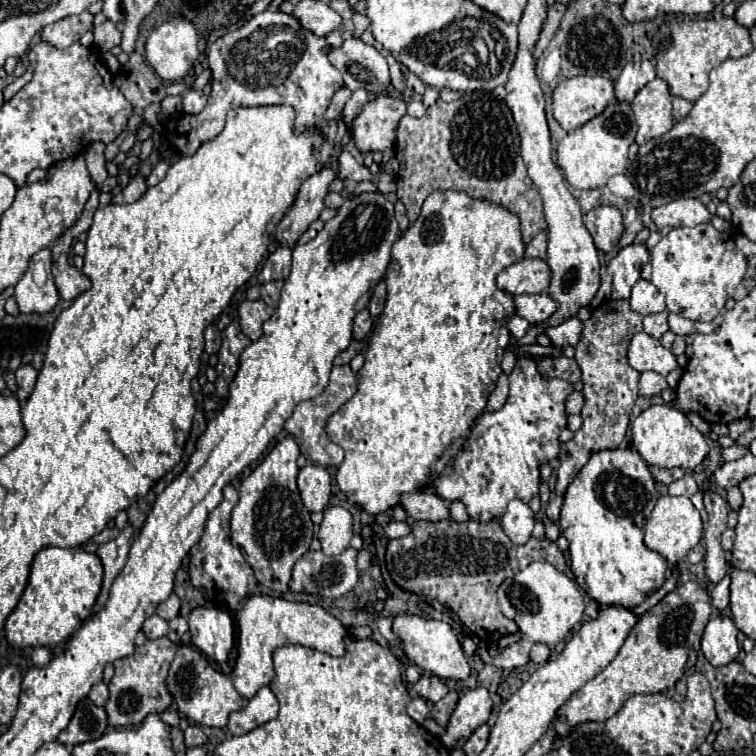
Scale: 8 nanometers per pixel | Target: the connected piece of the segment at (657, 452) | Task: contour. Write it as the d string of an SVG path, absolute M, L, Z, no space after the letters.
M651 405L631 423L631 445L645 459L647 465L661 469L695 469L709 453L707 439L691 425L685 413L669 405Z

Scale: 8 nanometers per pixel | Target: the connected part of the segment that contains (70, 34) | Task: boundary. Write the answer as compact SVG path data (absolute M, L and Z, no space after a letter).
M69 17L69 19L61 19L61 21L53 23L53 25L43 27L43 29L41 29L41 41L53 45L55 49L65 49L65 47L69 47L71 43L79 41L79 37L81 37L81 33L83 33L83 29L73 29L73 27L71 27L71 25L75 25L75 23L81 23L81 19L71 19L71 17Z

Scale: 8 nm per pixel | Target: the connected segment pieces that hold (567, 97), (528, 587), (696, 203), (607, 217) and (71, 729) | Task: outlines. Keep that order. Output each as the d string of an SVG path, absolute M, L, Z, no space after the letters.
M605 77L565 79L553 91L553 115L565 131L575 131L615 101L613 81Z
M535 561L527 569L519 571L511 579L505 579L497 591L501 613L513 619L519 625L521 635L531 643L555 645L567 639L575 625L581 623L583 617L583 595L575 581L571 581L565 573L557 571L549 563Z
M675 199L667 205L653 209L651 221L663 227L695 227L699 223L711 223L711 213L699 199Z
M601 205L587 213L585 227L591 233L597 249L609 253L623 235L623 213L613 205Z
M85 699L85 701L81 701L81 705L77 705L69 727L59 733L57 741L67 747L75 747L79 743L101 737L105 733L105 729L107 729L105 709L93 705L91 699Z

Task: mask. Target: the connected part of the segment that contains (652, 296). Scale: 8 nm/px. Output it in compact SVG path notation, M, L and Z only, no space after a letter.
M639 279L633 289L631 289L631 309L641 313L641 315L651 315L651 313L661 313L665 311L665 295L655 289L653 283Z

